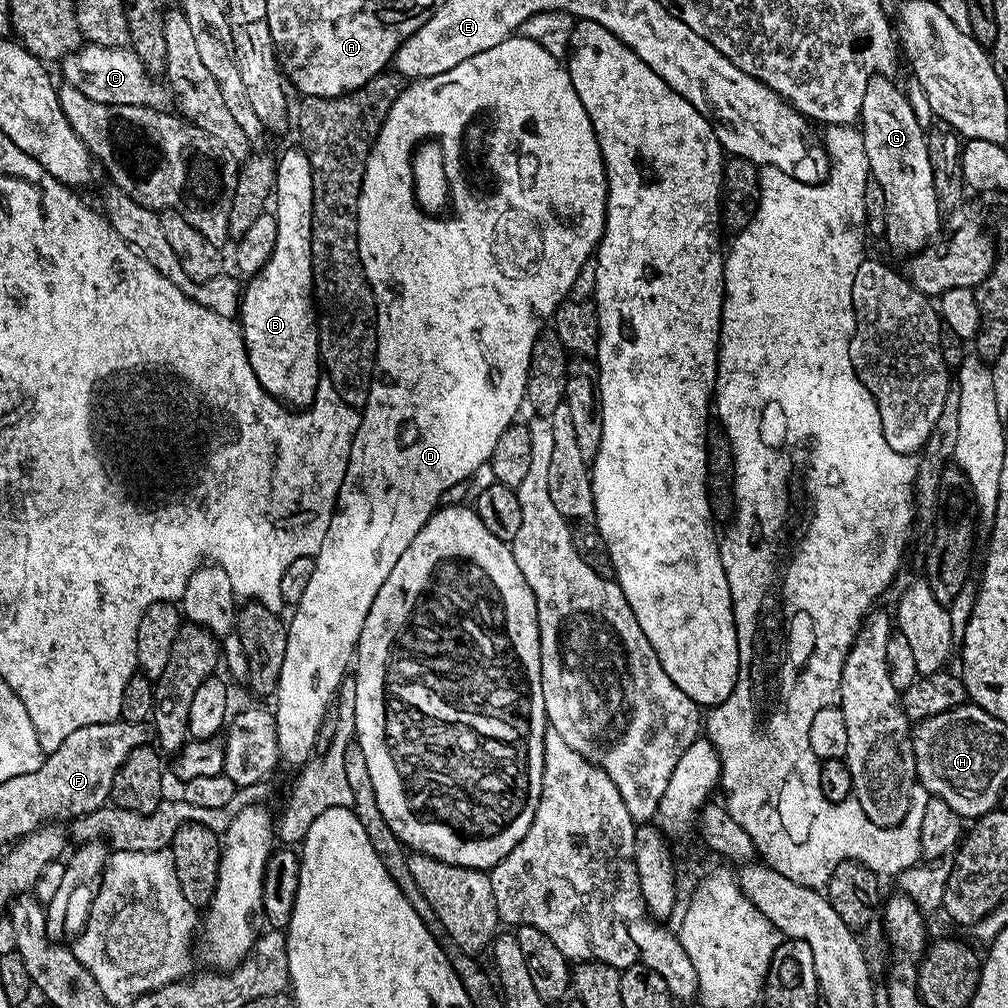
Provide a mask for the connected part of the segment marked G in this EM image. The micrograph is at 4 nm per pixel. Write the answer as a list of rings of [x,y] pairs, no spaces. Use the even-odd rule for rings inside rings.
[[[884,74],[872,77],[866,88],[866,98],[862,100],[859,123],[862,125],[862,142],[866,146],[864,157],[868,159],[868,170],[871,179],[882,186],[886,194],[886,240],[889,240],[900,252],[915,254],[925,247],[937,235],[940,228],[942,209],[935,196],[934,182],[931,178],[930,158],[927,157],[926,130],[918,124],[910,102],[905,96],[903,87],[896,88],[896,84]]]

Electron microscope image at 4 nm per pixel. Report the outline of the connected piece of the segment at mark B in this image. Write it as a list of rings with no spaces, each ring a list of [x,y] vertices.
[[[295,147],[279,154],[276,161],[274,213],[277,220],[277,242],[264,268],[253,275],[243,289],[238,323],[244,332],[248,361],[258,382],[285,405],[304,410],[316,396],[316,388],[322,379],[322,365],[318,312],[314,307],[312,287],[312,171],[310,158],[306,158],[303,147]]]

